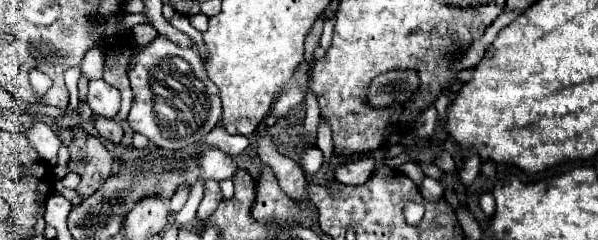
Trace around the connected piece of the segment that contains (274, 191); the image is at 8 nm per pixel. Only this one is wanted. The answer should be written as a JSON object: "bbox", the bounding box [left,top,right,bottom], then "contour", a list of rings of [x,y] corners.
{"bbox":[252,166,300,222],"contour":[[[270,166],[262,168],[262,180],[258,184],[258,194],[256,202],[252,206],[252,216],[258,222],[270,222],[270,220],[280,220],[280,222],[298,222],[300,218],[300,204],[290,200],[282,188],[278,186],[278,180]]]}

